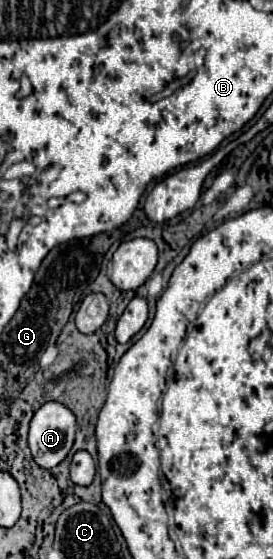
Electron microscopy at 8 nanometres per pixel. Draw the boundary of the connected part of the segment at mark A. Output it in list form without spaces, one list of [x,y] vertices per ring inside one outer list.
[[[56,401],[42,405],[30,423],[28,445],[34,461],[44,469],[52,469],[64,461],[72,449],[74,431],[76,417],[68,407]]]

